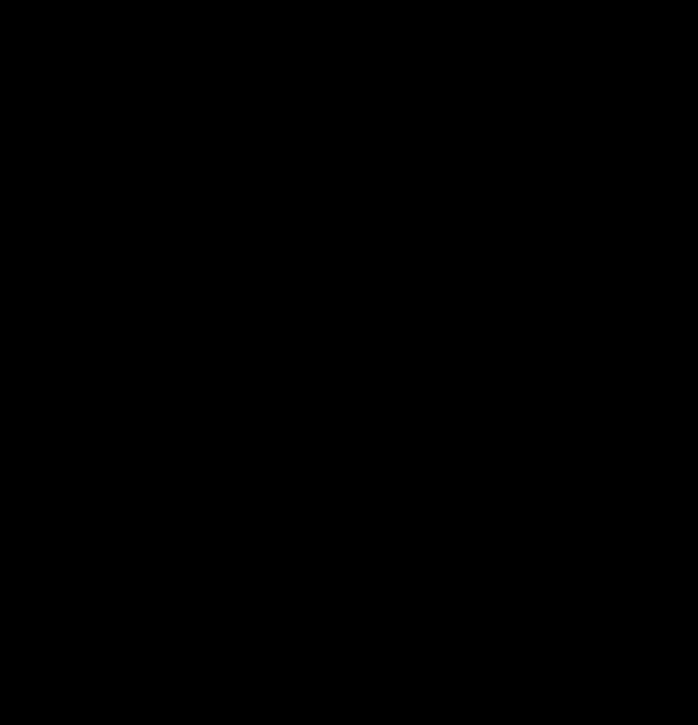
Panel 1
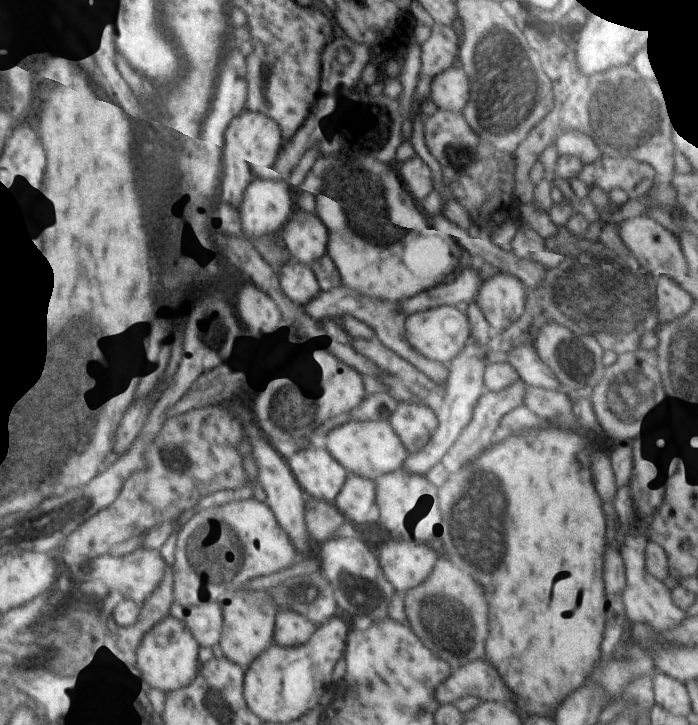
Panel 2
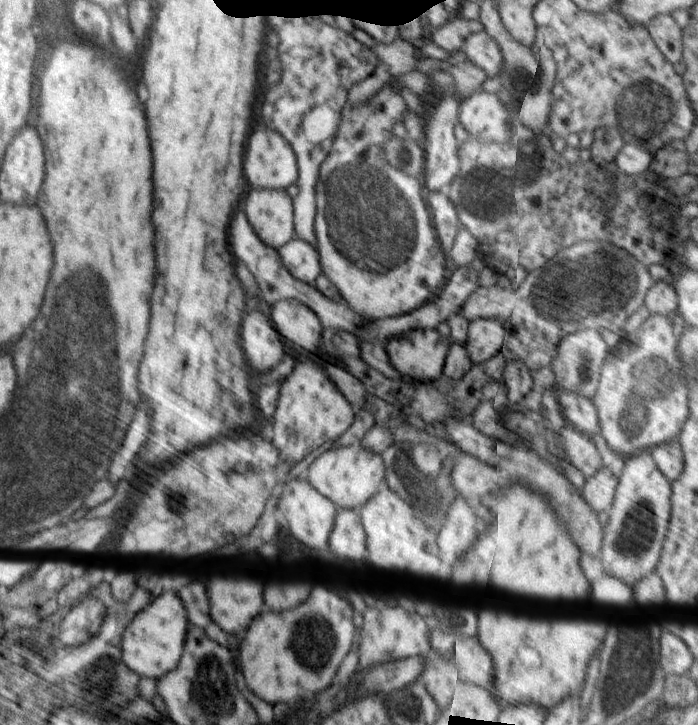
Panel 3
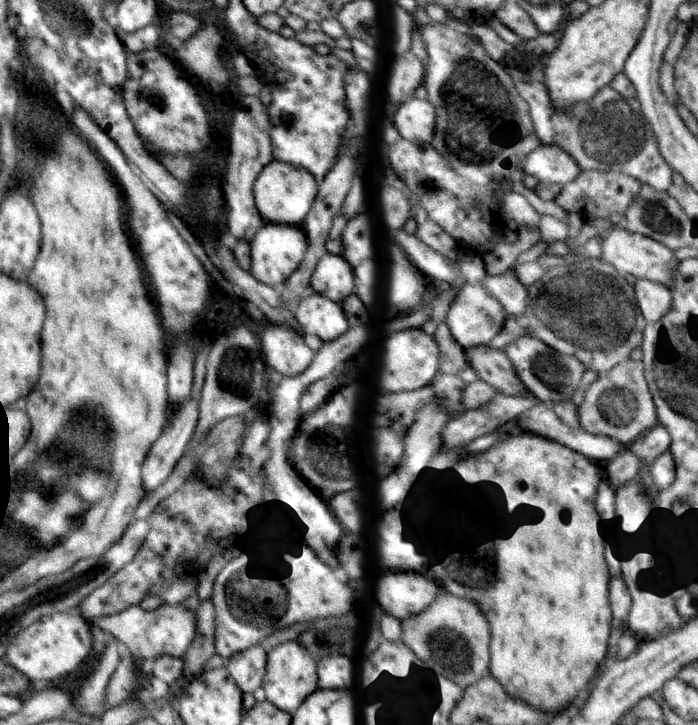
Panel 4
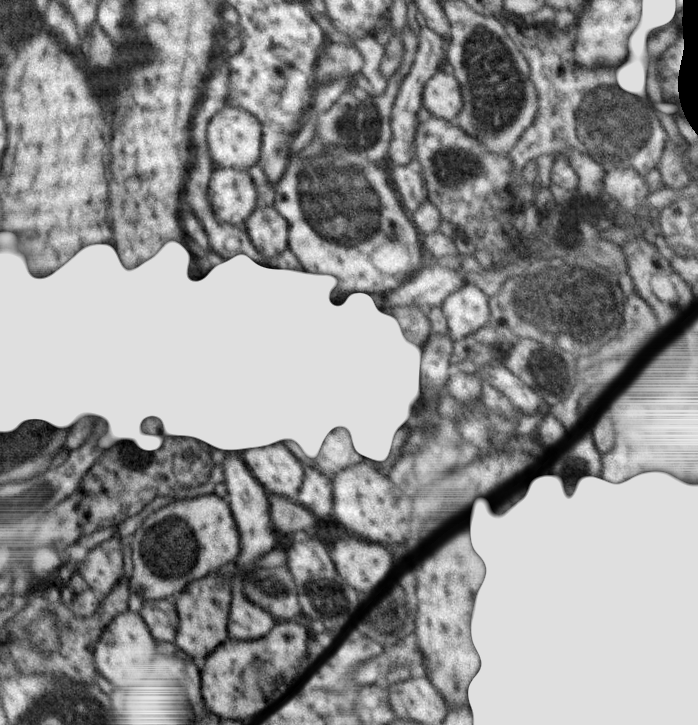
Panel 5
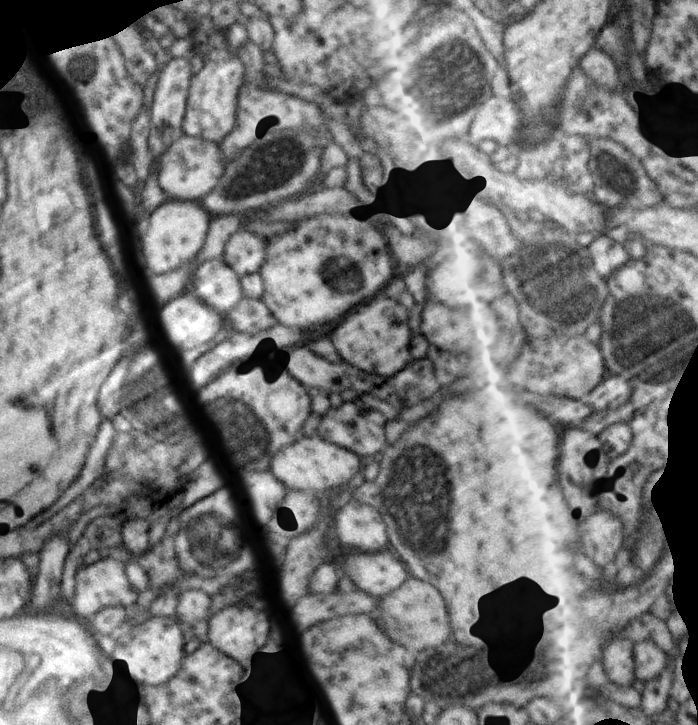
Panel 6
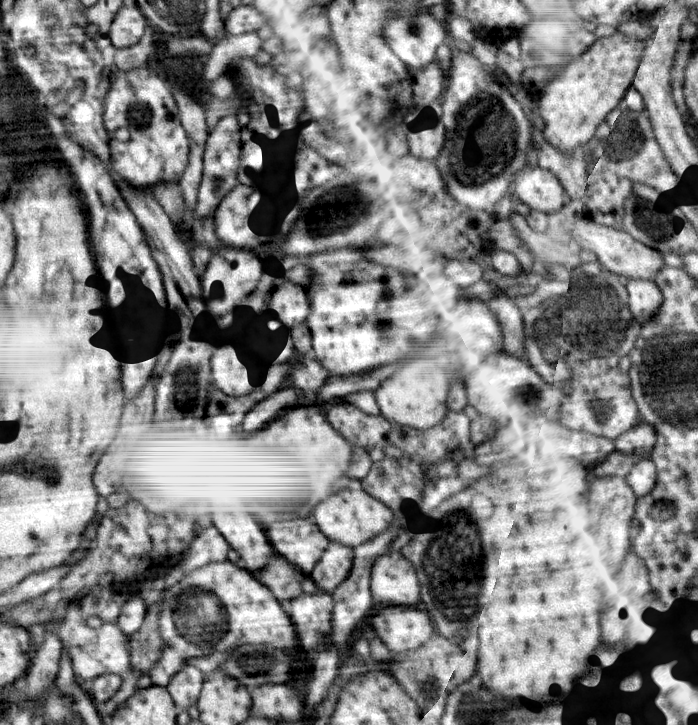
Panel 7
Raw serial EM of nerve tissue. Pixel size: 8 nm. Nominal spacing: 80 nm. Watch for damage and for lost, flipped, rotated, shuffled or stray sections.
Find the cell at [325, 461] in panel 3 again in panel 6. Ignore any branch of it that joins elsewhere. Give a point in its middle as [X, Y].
[311, 464]

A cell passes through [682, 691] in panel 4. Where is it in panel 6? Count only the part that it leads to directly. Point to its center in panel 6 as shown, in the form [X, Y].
[618, 657]

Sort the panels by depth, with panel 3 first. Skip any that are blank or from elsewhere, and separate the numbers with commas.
3, 5, 2, 4, 7, 6

